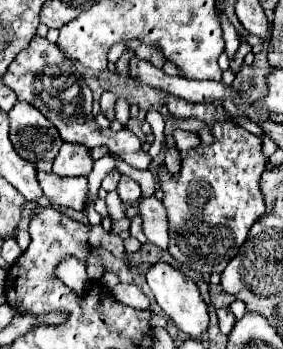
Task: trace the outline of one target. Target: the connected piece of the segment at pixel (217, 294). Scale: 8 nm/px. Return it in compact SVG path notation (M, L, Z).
M211 286L211 302L215 308L229 308L231 302L235 300L231 294L227 294L221 286Z

